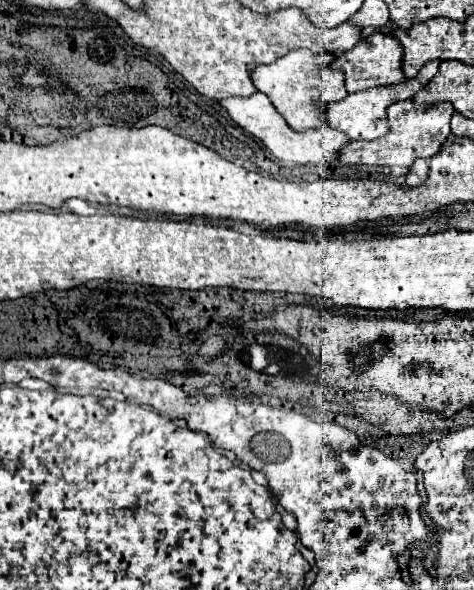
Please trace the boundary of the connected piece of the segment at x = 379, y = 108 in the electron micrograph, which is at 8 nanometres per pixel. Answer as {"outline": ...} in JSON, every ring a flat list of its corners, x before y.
{"outline":[[433,60,431,64,425,64,415,78,399,82,399,84,391,84,391,88,371,88,371,90,363,90,363,92,353,92,339,102,327,102,327,104,323,104,323,116,331,128,347,134,349,140,381,138,389,130,387,128,387,116,385,116,387,106,393,102,399,102,399,100,413,98,415,92,419,92,437,74,437,68,439,68,439,60]]}

